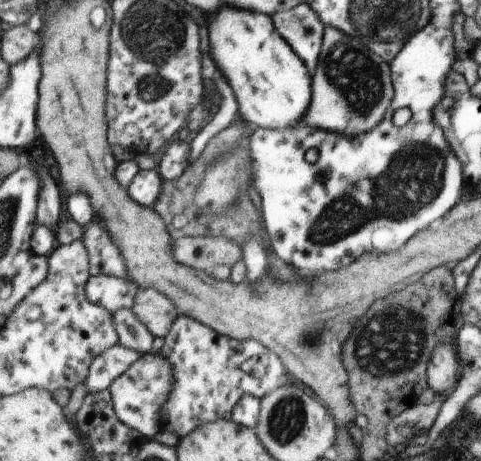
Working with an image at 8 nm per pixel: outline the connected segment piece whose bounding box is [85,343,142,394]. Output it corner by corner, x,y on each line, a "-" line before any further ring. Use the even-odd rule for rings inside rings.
121,343
109,350
93,361
92,368
85,382
87,392
95,394
102,390
111,388
111,385
141,358
137,350
123,346

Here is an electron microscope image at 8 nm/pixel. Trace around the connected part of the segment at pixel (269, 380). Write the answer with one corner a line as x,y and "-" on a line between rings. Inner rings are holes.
179,315
159,353
171,362
175,378
169,402
163,406
161,431
175,432
180,438
210,422
223,418
232,420
237,402
245,394
262,399
289,383
289,374
281,358
265,343
219,334
192,316

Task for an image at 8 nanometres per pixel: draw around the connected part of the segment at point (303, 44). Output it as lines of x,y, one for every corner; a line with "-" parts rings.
301,3
291,10
275,14
273,20
277,30
315,74
320,65
326,28
316,8
309,6
309,3

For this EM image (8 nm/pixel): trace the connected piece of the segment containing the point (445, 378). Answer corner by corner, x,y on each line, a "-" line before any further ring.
445,342
432,353
431,362
429,362
427,370
428,387
435,392
435,395
441,399
441,394
447,388
451,388
455,384
455,372
457,372
457,356
455,356
455,348
452,344

